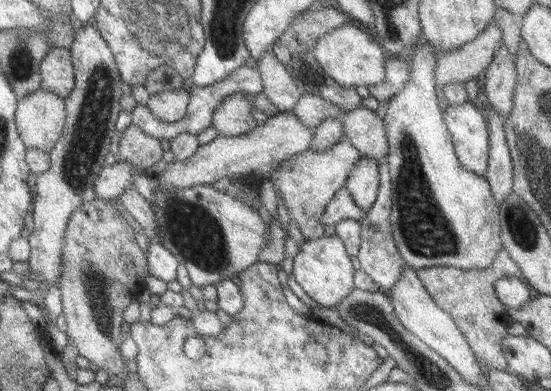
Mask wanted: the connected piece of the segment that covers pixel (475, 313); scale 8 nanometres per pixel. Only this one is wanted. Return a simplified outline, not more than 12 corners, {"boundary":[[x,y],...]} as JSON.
{"boundary":[[506,250],[481,270],[415,270],[474,358],[505,371],[512,322],[495,296],[521,278]]}

